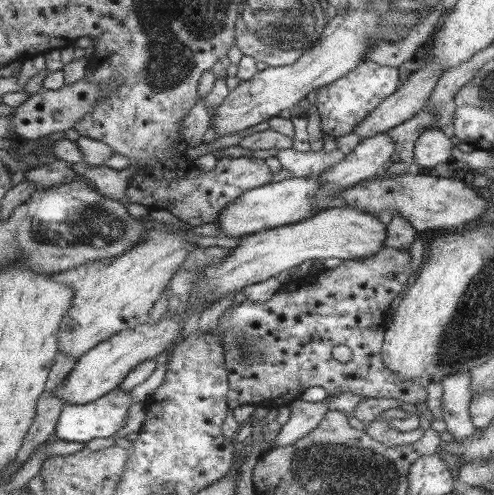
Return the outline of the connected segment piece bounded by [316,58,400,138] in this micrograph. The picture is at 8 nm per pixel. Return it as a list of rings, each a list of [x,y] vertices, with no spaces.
[[[362,59],[361,64],[345,77],[316,89],[316,108],[321,118],[321,130],[334,138],[352,133],[384,99],[397,91],[399,83],[398,67],[388,67],[370,59]]]

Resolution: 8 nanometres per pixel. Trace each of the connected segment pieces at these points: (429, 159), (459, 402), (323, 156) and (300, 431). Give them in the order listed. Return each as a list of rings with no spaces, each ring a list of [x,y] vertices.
[[[426,128],[414,146],[414,158],[418,166],[434,168],[450,158],[452,140],[440,132],[440,128]]]
[[[470,371],[456,372],[442,378],[443,395],[441,398],[443,419],[447,431],[456,441],[464,441],[476,435],[478,429],[474,426],[469,413],[472,400],[472,374]]]
[[[294,148],[278,150],[276,157],[282,168],[292,172],[295,178],[317,177],[326,167],[344,159],[345,154],[336,148],[330,152],[312,151],[300,152]]]
[[[330,392],[329,396],[323,402],[306,402],[305,400],[296,399],[291,403],[291,415],[289,420],[282,425],[280,433],[271,443],[271,448],[280,448],[280,446],[288,446],[294,444],[300,438],[310,434],[322,419],[326,417],[328,408],[326,401],[334,395],[340,395],[342,392]]]

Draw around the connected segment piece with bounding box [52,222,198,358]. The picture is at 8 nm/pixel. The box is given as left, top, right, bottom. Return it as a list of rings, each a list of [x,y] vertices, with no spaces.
[[[146,222],[145,230],[145,240],[139,246],[134,246],[130,253],[52,275],[54,282],[68,284],[74,290],[74,302],[60,325],[58,350],[62,354],[79,358],[122,330],[136,328],[140,324],[152,324],[150,308],[160,298],[160,294],[168,289],[174,273],[180,270],[190,252],[198,247],[185,240],[194,235],[190,229],[182,231],[187,235],[178,235],[165,228],[158,230]]]

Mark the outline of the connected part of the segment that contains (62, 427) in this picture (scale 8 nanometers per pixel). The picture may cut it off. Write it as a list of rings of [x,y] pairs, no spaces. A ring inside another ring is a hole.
[[[114,389],[112,393],[106,394],[104,397],[101,397],[97,401],[89,402],[88,405],[75,405],[70,403],[65,403],[64,408],[62,409],[60,418],[58,419],[54,436],[62,442],[90,442],[94,438],[110,438],[112,434],[116,434],[124,424],[124,420],[127,421],[126,414],[128,414],[128,408],[130,408],[130,396],[128,396],[126,390]]]

